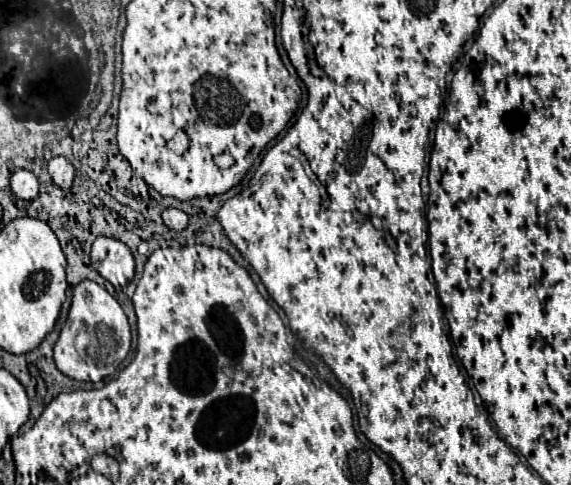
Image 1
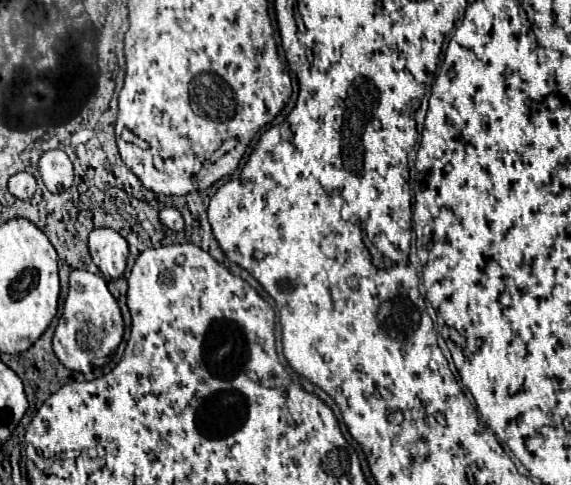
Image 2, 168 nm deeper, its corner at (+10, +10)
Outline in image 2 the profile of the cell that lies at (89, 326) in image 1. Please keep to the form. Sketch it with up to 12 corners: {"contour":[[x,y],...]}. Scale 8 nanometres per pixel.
{"contour":[[70,273],[54,353],[76,373],[108,363],[124,335],[104,277]]}

